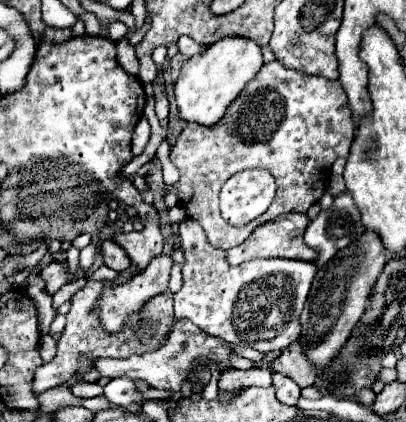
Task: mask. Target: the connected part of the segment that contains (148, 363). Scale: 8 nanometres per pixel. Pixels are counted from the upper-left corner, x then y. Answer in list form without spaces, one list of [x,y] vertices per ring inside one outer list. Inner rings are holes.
[[[180,318],[174,322],[172,326],[172,334],[168,336],[168,342],[154,350],[154,352],[146,352],[140,356],[130,356],[126,360],[116,360],[116,358],[98,358],[96,360],[96,370],[100,376],[104,378],[130,378],[130,380],[146,380],[150,386],[154,388],[162,388],[162,390],[172,390],[172,392],[180,392],[180,386],[186,378],[190,378],[194,382],[194,390],[200,392],[202,386],[200,382],[190,376],[190,368],[196,364],[204,364],[206,358],[210,358],[212,362],[220,362],[224,366],[230,366],[228,360],[230,348],[224,344],[224,340],[206,334],[204,330],[200,330],[196,324],[192,324],[186,318]]]

